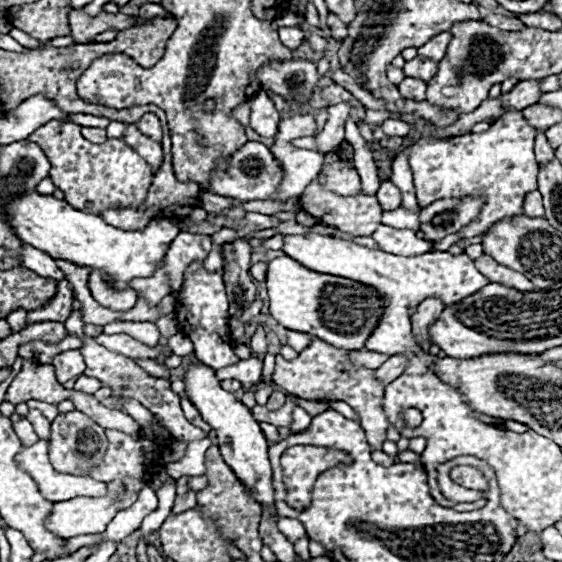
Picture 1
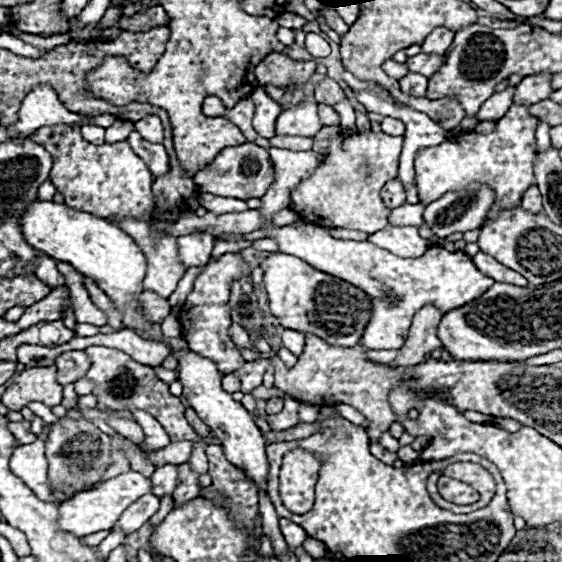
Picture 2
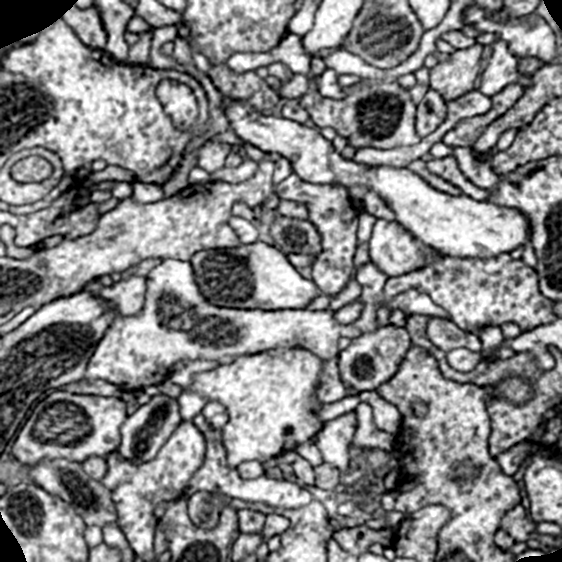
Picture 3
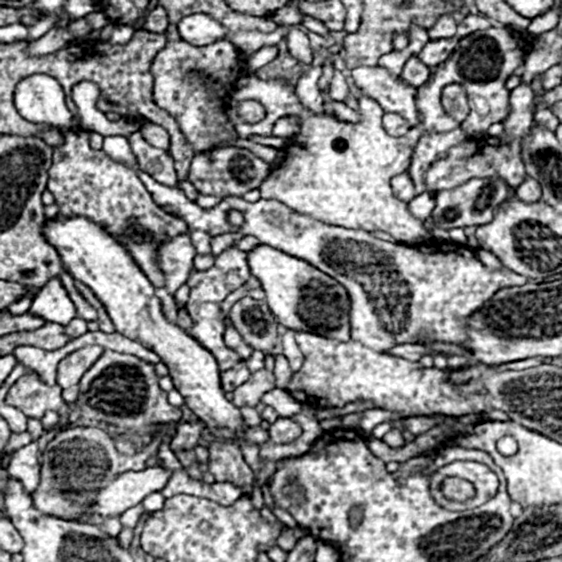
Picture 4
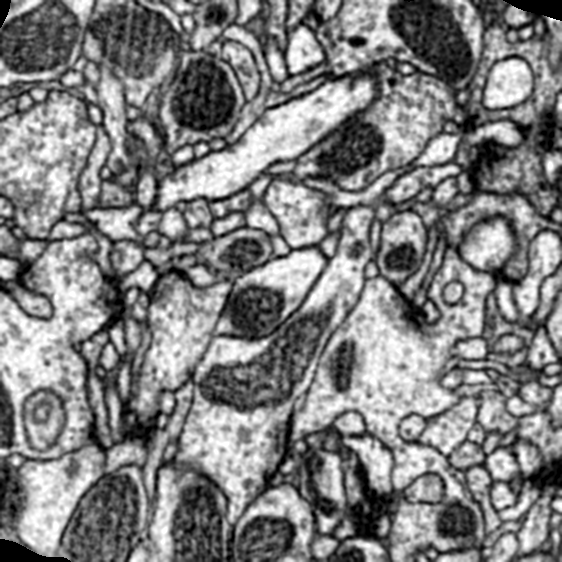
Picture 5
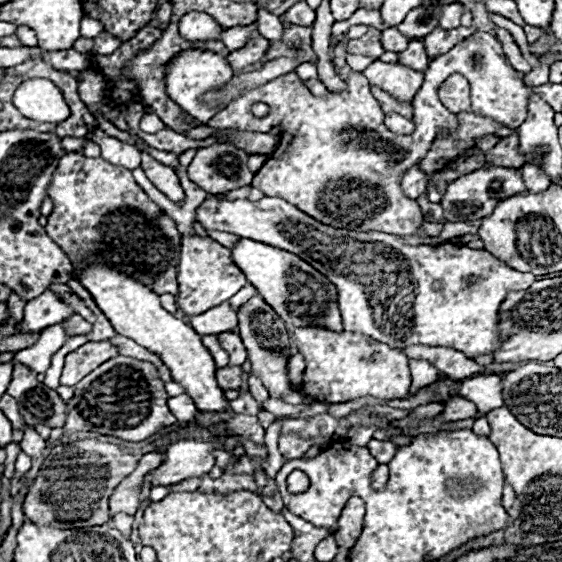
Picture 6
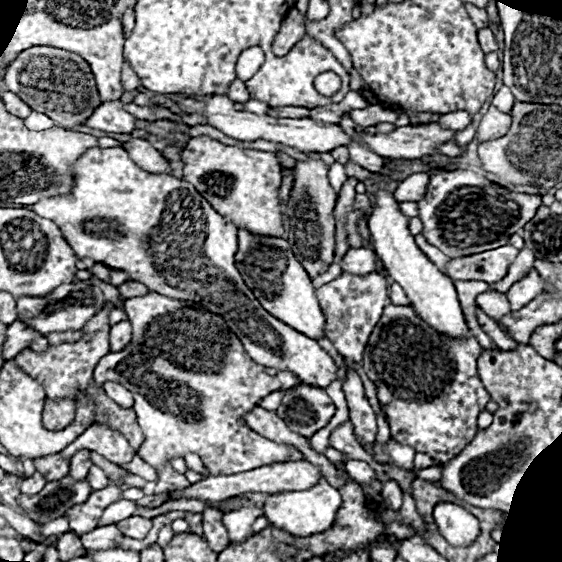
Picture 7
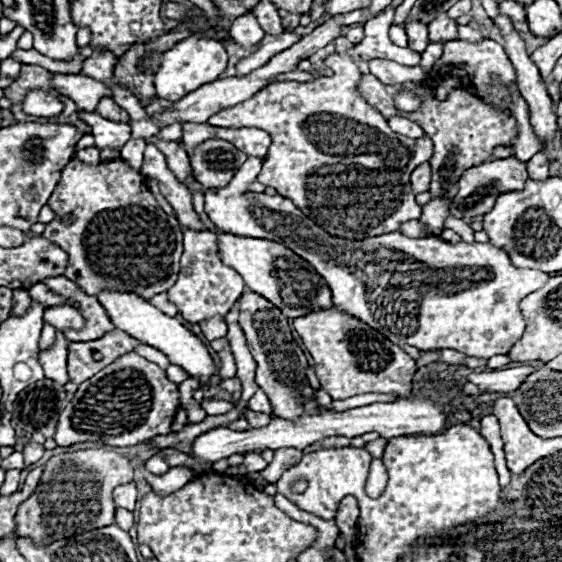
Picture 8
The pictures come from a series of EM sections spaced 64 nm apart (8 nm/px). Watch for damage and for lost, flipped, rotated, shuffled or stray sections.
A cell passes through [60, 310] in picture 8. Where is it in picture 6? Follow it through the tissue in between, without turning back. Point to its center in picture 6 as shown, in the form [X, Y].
[77, 326]

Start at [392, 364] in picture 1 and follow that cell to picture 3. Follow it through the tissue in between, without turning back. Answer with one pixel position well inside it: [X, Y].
[128, 292]

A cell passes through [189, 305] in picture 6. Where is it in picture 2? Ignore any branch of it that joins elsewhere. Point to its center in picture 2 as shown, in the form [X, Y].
[205, 318]

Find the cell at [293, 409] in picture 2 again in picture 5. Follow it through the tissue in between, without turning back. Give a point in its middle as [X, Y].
[125, 256]

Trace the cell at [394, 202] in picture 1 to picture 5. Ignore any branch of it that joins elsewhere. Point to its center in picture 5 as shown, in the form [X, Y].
[350, 423]

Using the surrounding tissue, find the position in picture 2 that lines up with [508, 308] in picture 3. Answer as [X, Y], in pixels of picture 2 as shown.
[89, 157]

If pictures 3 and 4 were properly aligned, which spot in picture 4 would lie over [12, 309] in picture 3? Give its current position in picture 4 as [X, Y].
[535, 373]

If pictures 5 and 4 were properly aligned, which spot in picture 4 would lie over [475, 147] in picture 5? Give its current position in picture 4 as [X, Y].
[110, 119]

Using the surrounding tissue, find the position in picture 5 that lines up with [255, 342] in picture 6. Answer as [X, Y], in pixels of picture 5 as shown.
[227, 243]

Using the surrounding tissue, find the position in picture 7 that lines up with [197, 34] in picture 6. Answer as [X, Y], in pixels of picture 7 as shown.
[287, 542]

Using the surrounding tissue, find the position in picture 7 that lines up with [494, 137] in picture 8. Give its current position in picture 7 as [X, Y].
[34, 354]

